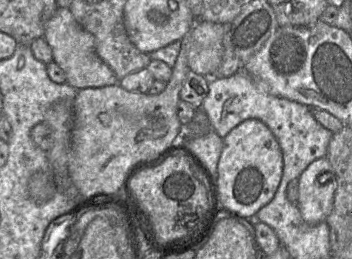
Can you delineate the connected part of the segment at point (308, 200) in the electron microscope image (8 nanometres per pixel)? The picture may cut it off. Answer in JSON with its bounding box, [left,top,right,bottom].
[296,156,336,225]

